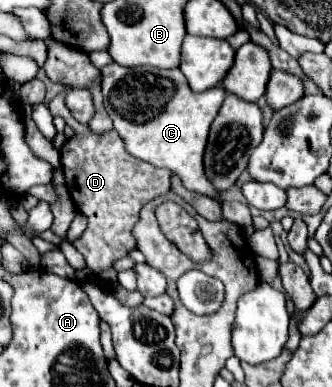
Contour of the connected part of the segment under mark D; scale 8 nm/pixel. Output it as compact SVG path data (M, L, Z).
M65 92L57 94L49 102L49 110L53 116L61 116L67 126L73 128L73 136L59 150L61 170L65 174L69 196L77 212L87 218L87 230L79 240L73 242L73 246L85 256L87 266L99 274L103 270L109 270L113 262L125 258L131 250L137 248L133 226L139 220L139 212L149 200L169 192L171 172L133 158L125 150L123 140L115 130L97 134L89 126L77 122L65 106Z

